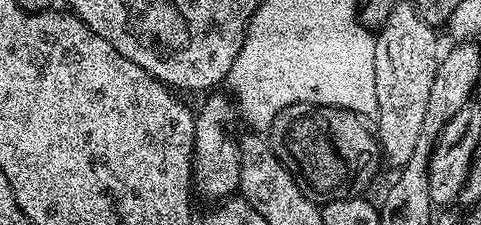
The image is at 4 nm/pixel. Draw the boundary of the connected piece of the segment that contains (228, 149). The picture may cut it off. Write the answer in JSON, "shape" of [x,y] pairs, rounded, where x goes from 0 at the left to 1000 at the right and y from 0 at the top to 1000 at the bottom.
{"shape":[[[441,413],[430,427],[432,440],[418,467],[416,493],[405,498],[407,569],[403,573],[403,662],[399,667],[399,809],[410,871],[439,893],[464,893],[476,876],[489,871],[497,853],[497,760],[499,760],[499,640],[478,587],[466,569],[466,547],[482,529],[482,458],[466,422]]]}

